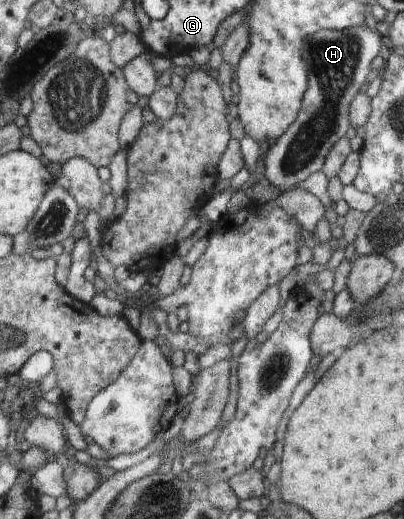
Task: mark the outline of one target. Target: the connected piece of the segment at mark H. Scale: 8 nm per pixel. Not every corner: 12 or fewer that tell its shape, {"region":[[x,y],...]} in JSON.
{"region":[[374,24],[302,42],[300,112],[266,152],[279,194],[320,172],[354,130],[350,106],[382,58]]}

